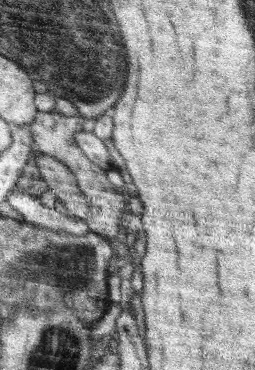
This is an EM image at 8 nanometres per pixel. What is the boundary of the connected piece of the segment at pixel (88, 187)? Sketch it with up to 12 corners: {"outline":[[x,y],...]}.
{"outline":[[39,112],[36,146],[78,175],[89,226],[117,236],[129,200],[78,145],[81,114]]}

